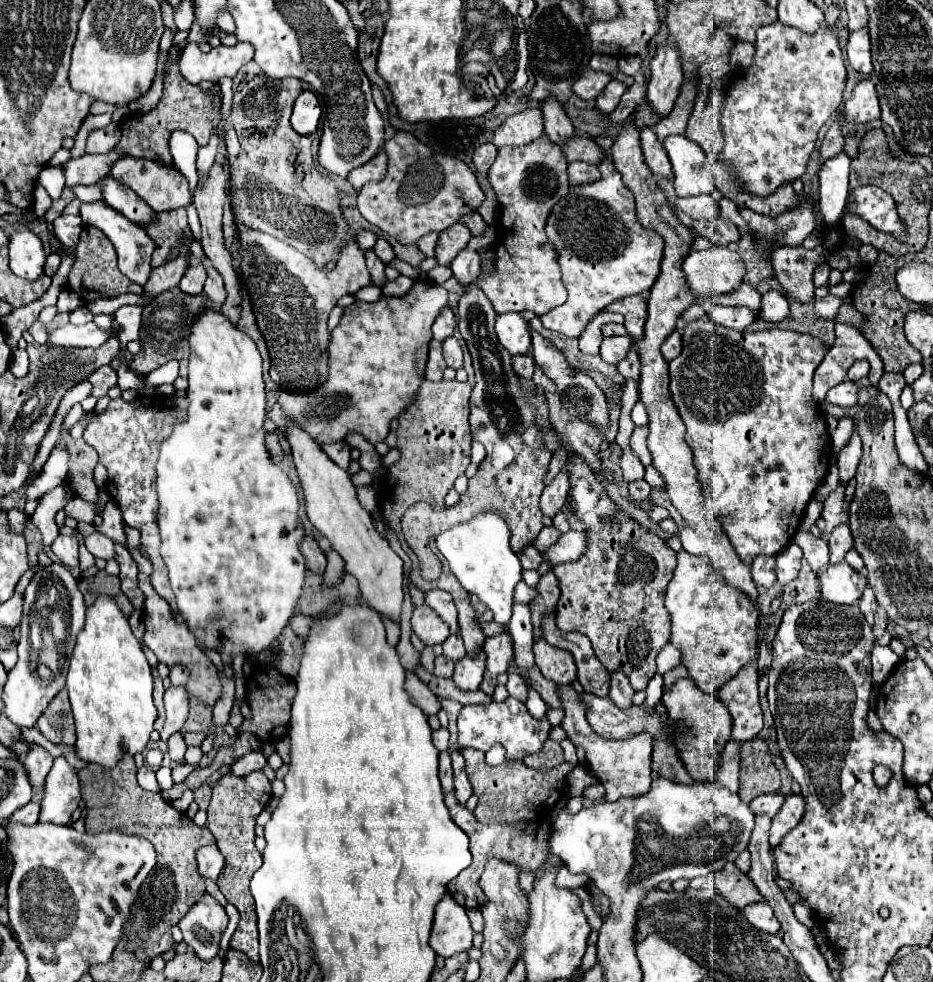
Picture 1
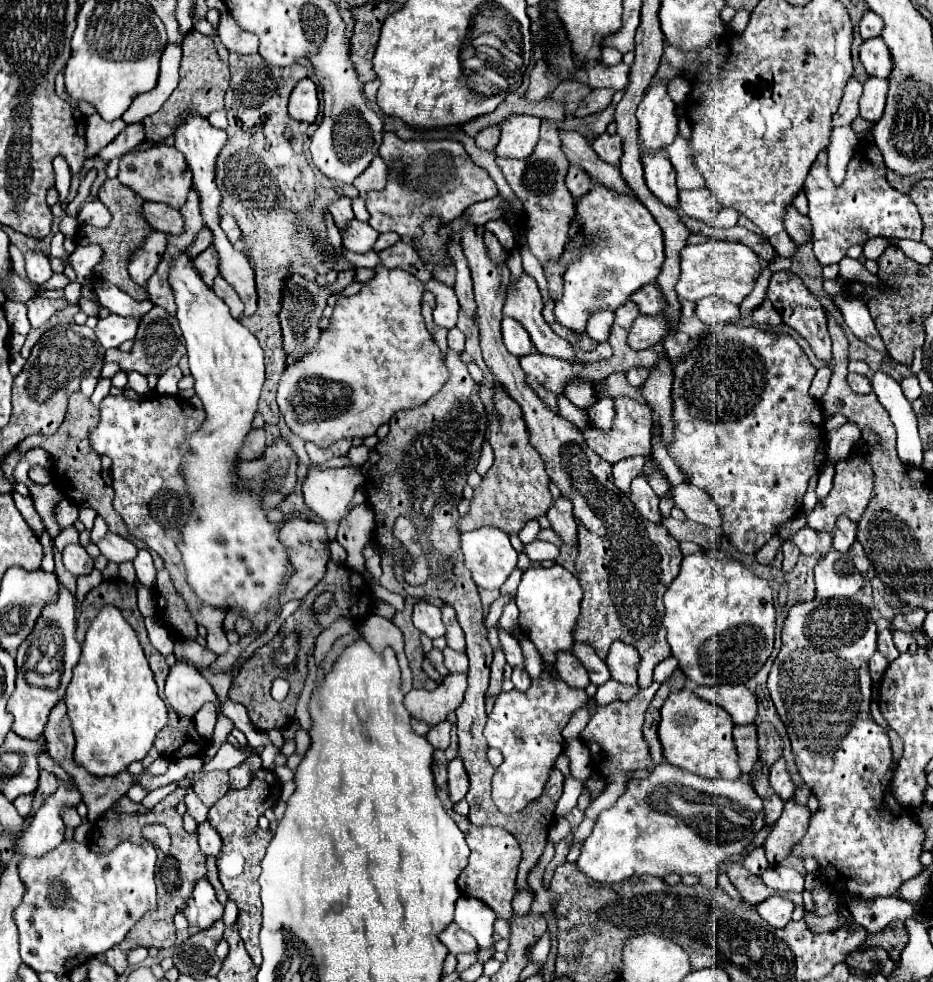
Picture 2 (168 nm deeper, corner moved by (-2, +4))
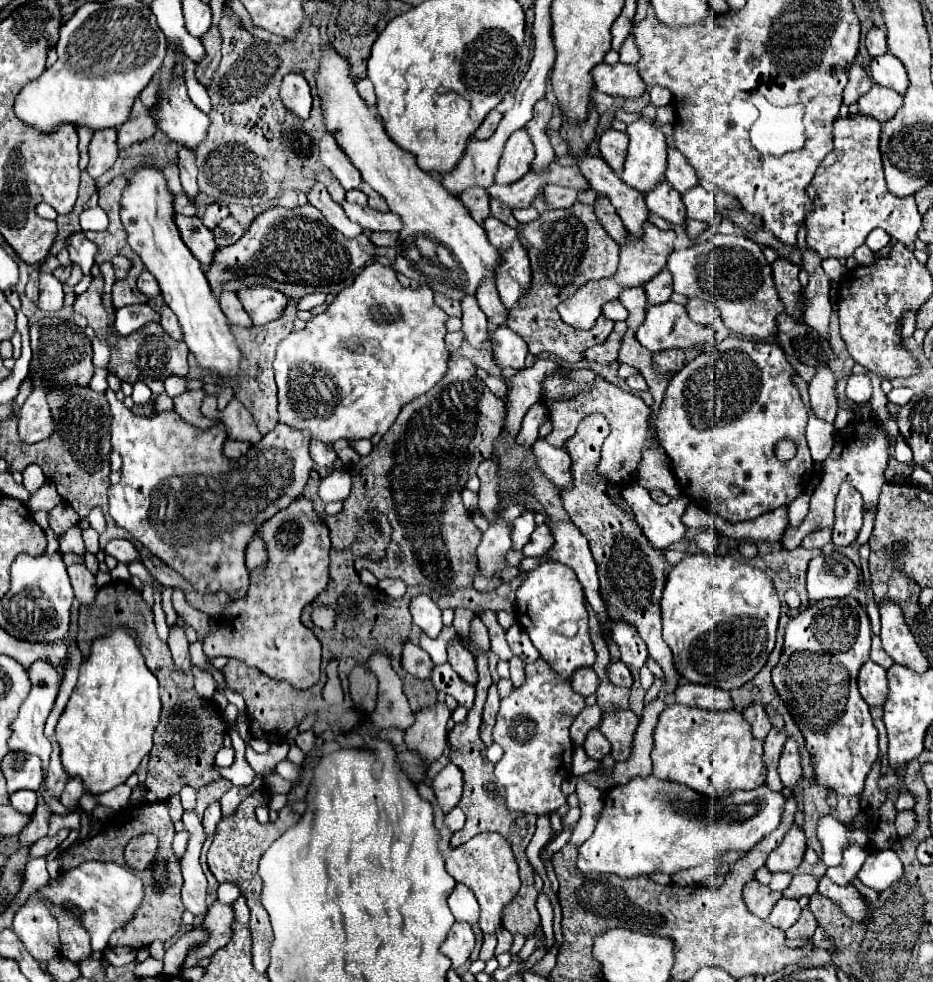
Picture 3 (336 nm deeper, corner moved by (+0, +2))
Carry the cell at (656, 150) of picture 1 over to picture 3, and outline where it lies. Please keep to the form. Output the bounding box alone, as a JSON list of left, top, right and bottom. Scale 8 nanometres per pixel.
[646,182,686,228]

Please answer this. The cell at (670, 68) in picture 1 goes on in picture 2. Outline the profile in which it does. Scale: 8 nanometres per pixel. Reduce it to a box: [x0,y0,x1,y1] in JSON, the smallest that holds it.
[636,80,678,152]

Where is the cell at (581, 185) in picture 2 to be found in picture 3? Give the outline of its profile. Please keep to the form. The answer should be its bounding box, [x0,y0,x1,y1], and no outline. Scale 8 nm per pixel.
[544,186,576,208]

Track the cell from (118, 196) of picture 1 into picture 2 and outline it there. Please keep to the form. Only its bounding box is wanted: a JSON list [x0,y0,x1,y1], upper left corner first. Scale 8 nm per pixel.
[142,202,182,234]

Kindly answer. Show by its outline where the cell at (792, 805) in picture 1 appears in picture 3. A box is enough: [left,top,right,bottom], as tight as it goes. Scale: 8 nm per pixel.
[766,824,806,872]

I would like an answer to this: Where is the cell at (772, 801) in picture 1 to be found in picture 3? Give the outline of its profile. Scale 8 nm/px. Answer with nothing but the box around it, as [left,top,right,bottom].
[778,738,802,788]

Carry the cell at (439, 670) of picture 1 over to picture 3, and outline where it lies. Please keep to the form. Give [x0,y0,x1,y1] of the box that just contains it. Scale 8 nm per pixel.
[402,642,434,680]

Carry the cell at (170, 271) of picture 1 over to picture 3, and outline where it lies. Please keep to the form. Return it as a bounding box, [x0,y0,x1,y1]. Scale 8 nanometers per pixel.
[202,204,230,230]

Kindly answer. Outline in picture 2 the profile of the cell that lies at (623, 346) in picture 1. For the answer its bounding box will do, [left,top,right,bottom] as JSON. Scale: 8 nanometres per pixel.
[628,316,668,350]

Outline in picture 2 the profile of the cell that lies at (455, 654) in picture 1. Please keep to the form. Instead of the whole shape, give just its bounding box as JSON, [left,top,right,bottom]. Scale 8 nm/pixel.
[444,648,468,672]

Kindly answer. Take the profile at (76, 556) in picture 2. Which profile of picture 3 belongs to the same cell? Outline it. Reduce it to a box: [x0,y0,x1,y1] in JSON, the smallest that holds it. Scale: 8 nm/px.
[68,564,98,606]

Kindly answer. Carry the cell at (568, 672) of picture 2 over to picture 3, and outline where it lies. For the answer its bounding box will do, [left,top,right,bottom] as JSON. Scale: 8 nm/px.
[572,668,600,698]

